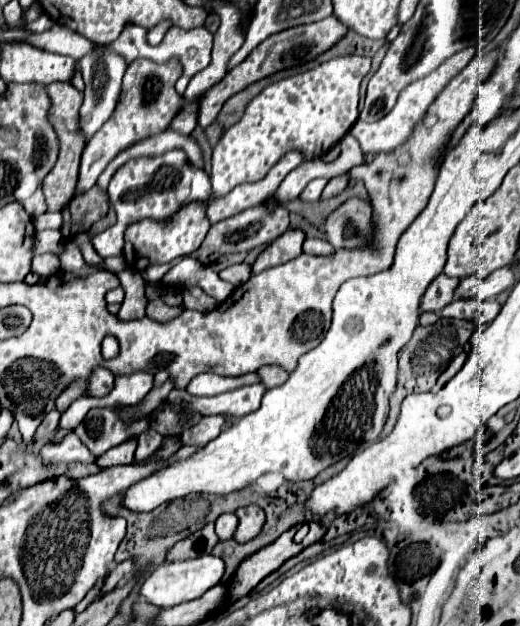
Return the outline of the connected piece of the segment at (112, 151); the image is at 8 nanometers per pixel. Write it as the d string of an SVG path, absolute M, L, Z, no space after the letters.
M139 58L127 66L127 72L123 76L121 98L119 98L119 104L117 104L113 116L87 142L87 146L83 150L75 196L79 196L79 192L87 192L89 188L95 186L97 176L107 168L107 164L113 160L113 156L117 156L117 152L123 152L125 148L169 128L177 110L181 112L181 106L185 106L185 98L175 92L175 82L179 76L181 76L181 68L177 62L155 64L151 60Z

